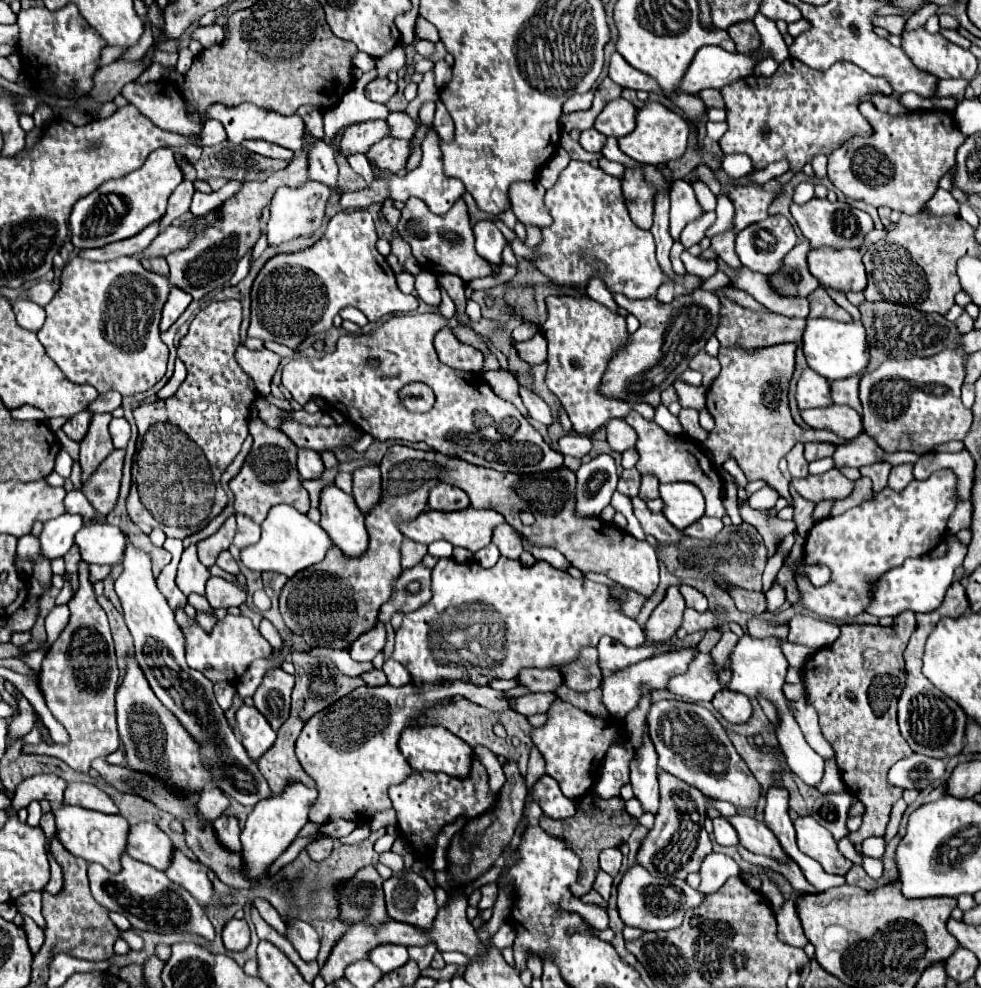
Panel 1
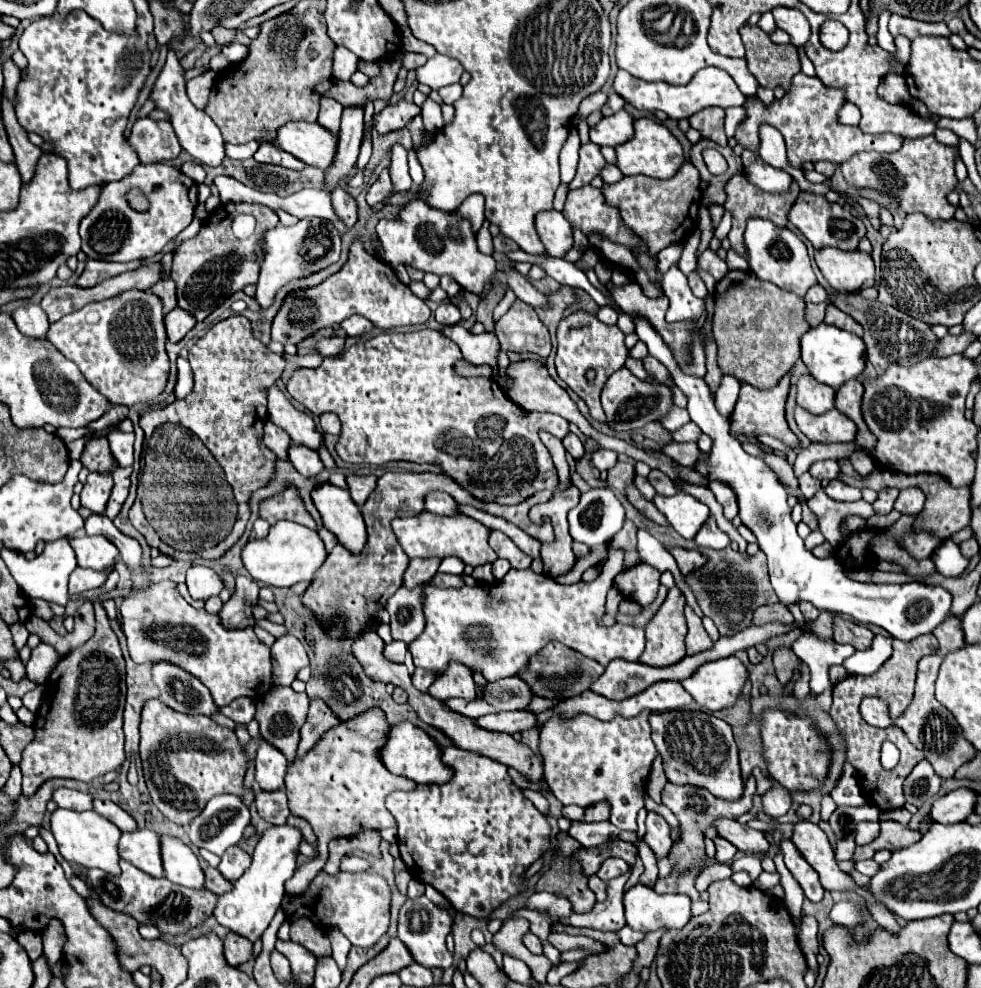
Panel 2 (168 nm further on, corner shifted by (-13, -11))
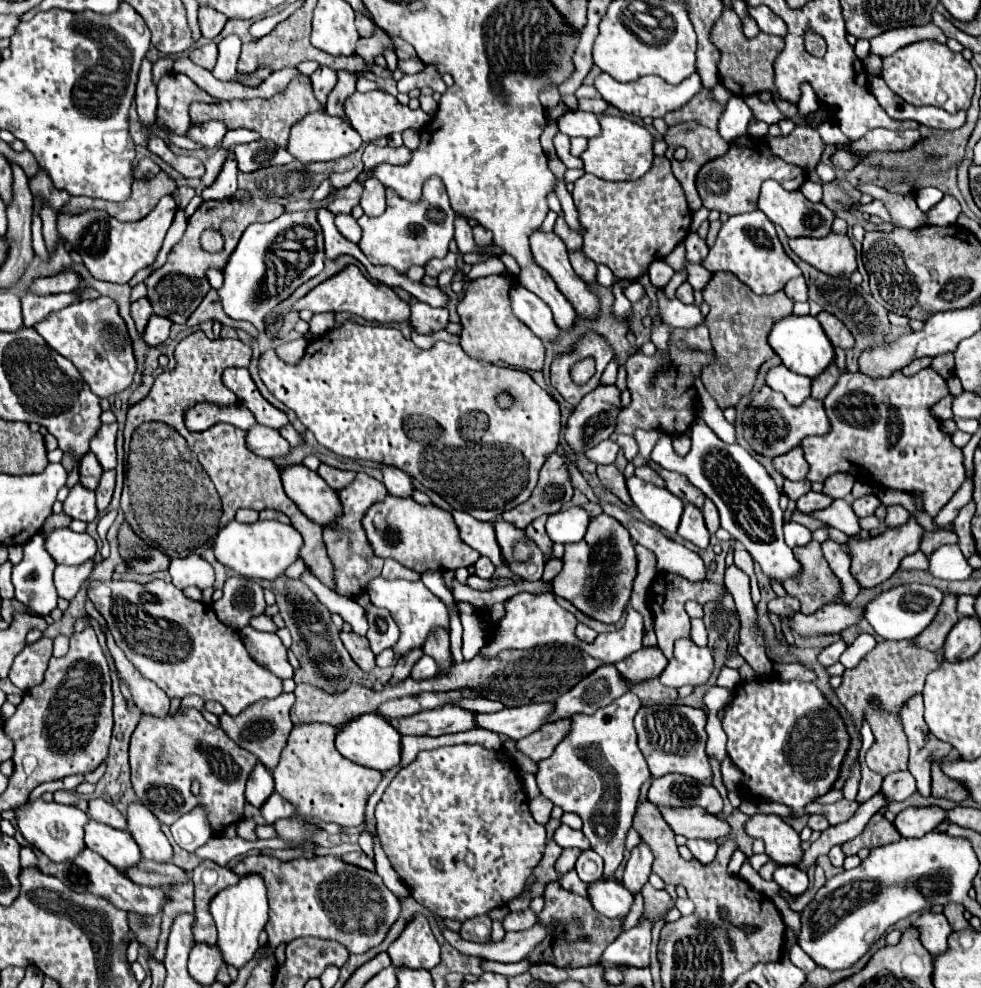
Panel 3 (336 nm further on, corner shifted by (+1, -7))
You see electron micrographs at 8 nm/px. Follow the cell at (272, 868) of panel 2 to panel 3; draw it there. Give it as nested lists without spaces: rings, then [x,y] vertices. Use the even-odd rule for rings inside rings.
[[[250,874],[246,878],[240,878],[240,884],[236,884],[234,888],[222,890],[212,900],[210,914],[214,916],[214,922],[216,922],[217,945],[224,964],[240,970],[254,958],[256,950],[260,948],[258,936],[264,930],[264,924],[268,920],[268,898],[266,898],[266,888],[262,884],[262,878]]]

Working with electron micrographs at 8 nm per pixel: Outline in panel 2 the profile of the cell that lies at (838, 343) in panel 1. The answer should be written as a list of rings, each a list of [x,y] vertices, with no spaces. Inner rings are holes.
[[[820,324],[816,328],[810,328],[802,336],[800,346],[802,346],[802,360],[808,366],[810,374],[818,382],[828,384],[834,390],[838,390],[844,382],[858,378],[864,372],[864,368],[866,368],[866,346],[864,346],[864,340],[860,336],[852,334],[852,332],[844,332],[840,328],[834,328],[834,326],[828,326],[828,324]]]

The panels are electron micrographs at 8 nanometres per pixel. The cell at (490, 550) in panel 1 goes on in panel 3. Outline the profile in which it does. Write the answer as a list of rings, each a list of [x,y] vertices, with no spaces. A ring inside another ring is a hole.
[[[484,556],[474,564],[474,574],[478,576],[478,578],[484,578],[484,580],[490,580],[492,578],[492,574],[494,574],[494,564],[490,564],[490,560],[486,560]]]

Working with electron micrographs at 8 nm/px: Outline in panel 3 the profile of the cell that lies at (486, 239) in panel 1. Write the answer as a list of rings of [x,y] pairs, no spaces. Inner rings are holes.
[[[516,284],[510,292],[512,310],[520,322],[524,322],[542,342],[554,342],[558,338],[558,326],[550,316],[550,308],[538,300],[532,292],[526,292],[520,284]]]

